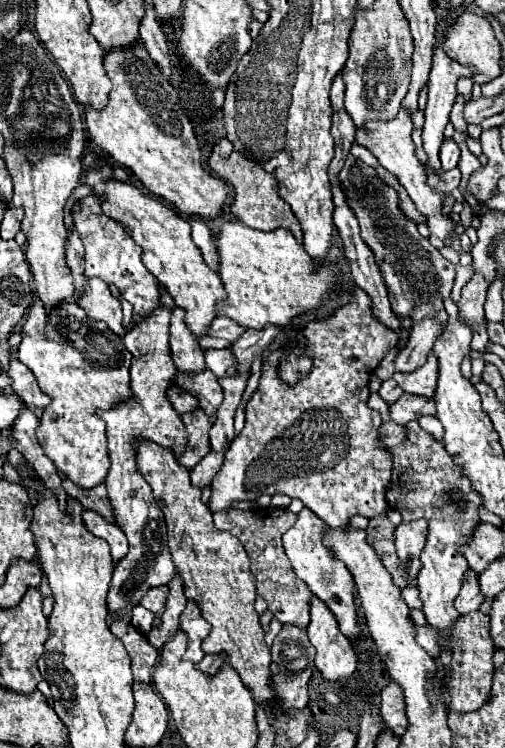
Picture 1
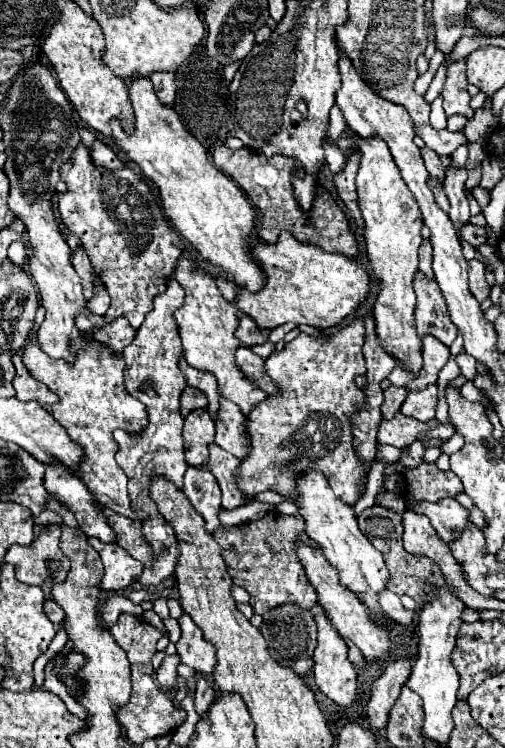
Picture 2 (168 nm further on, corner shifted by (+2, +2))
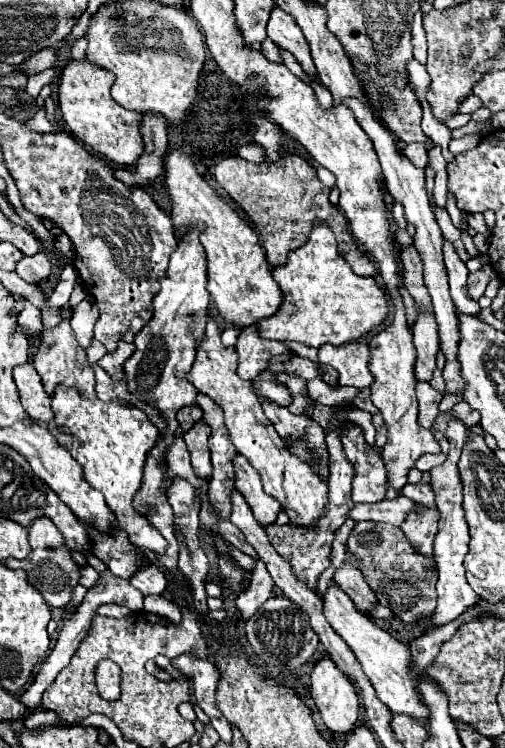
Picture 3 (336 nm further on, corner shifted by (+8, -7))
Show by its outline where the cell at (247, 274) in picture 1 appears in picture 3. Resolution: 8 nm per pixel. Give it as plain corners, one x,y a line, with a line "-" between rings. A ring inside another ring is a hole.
318,224
310,240
288,254
286,264
272,268
272,278
282,290
282,304
276,314
262,318
256,328
268,340
296,340
312,348
322,344
354,342
378,324
382,324
388,302
374,278
362,278
352,272
346,260
338,254
336,238
324,224

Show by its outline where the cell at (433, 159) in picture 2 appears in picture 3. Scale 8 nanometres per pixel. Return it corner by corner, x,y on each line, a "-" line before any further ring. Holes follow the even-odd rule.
420,144
408,146
408,148
406,148
406,156
412,160
412,164
414,164
414,166
418,166
418,168
422,168
422,170
428,166
426,152
424,152
424,148
422,148

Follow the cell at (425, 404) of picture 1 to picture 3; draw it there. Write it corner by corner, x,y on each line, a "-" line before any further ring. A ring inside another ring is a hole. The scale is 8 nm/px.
418,382
416,384
416,394
418,394
418,404
420,404
418,424
422,428
430,428
434,418
438,416
438,404
440,404
442,396
428,382

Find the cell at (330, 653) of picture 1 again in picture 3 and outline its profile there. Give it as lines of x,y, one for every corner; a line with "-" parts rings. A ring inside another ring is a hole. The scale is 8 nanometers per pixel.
322,656
310,676
310,694
324,724
334,732
348,732
358,720
358,694
354,684
338,672
330,656

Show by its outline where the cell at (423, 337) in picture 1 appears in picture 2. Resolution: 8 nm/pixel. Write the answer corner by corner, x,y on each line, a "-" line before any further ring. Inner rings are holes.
416,271
414,293
418,297
416,313
414,313
418,335
420,337
434,335
436,339
450,347
456,339
457,329
448,319
448,309
444,297
440,295
440,287
436,287
436,281

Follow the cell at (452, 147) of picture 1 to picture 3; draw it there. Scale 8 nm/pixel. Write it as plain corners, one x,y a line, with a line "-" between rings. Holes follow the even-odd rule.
450,240
444,242
444,266
448,270
448,280
450,280
450,296
454,300
454,304
458,306
460,312
478,316
480,306
478,302
470,300
470,296
466,294
466,278
468,278
468,270
464,266
464,262
460,260
454,244

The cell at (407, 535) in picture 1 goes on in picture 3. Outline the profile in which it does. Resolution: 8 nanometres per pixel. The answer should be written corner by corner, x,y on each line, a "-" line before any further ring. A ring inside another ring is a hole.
418,504
418,508
420,508
420,514
410,514
400,528
406,534
406,540
414,546
418,554
432,558
434,556
432,544
438,532
438,512
422,504

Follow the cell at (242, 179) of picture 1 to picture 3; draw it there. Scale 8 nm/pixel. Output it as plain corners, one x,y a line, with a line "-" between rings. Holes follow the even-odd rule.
286,154
274,164
254,164
238,156
228,156
214,166
214,178
242,206
254,228
260,232
260,244
272,266
284,264
288,252
304,246
316,222
322,222
334,232
338,240
338,252
358,276
376,274
370,258
364,256
358,248
348,228
346,216
334,204
330,204
330,190
318,180
316,168
310,166
306,160

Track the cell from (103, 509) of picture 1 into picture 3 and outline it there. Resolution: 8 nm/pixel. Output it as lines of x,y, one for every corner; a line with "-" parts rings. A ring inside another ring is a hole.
142,564
142,568
130,578
130,584
144,596
162,594
166,588
166,576
156,564

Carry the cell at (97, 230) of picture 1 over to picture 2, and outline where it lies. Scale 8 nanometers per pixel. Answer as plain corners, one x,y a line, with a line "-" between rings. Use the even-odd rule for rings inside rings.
82,145
76,147
78,155
72,155
64,167
60,167
60,177
68,185
68,191
58,195
58,211
62,221
70,227
74,235
82,239
82,249
88,253
90,263
108,289
112,303
104,315
106,323
112,323
118,317
126,317
134,329
138,329
146,317
146,313
152,309
152,299
166,289
168,275
176,267
176,259
184,251
184,243
180,235
168,225
168,219
164,217
162,209
158,207
156,195
152,193
148,181
140,175
134,173
130,167
110,171
96,167
90,159
90,147

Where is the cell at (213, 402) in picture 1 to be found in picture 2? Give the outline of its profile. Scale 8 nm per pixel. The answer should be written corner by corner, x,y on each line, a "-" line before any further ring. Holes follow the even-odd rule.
220,399
220,411
216,421
216,443
232,453
236,459
246,459
250,451
248,429
244,425
244,415
236,403

